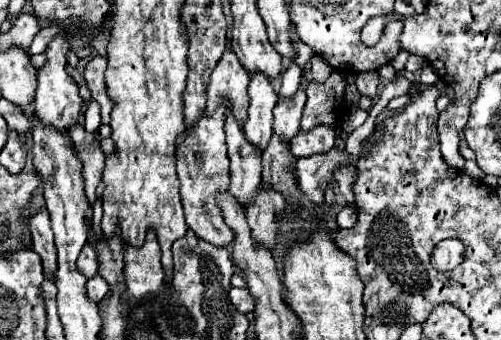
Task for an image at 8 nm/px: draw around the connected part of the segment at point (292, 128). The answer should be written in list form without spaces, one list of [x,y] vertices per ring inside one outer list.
[[[298,89],[298,93],[292,99],[280,101],[274,107],[274,133],[288,145],[290,139],[300,131],[300,119],[302,109],[306,103],[304,89]]]

